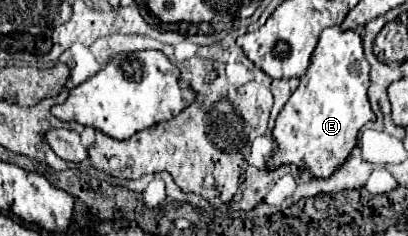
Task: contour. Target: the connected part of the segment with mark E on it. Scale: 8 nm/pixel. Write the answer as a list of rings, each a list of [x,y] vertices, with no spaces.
[[[339,26],[325,28],[321,32],[317,48],[311,54],[307,74],[301,78],[299,88],[291,94],[287,106],[279,112],[275,120],[273,138],[277,140],[277,152],[271,156],[267,166],[275,170],[283,164],[293,164],[299,170],[307,170],[313,178],[329,178],[355,148],[357,132],[361,130],[361,126],[369,120],[375,120],[375,114],[367,100],[367,88],[369,88],[369,62],[365,60],[359,34],[355,34],[353,30],[341,30]]]

